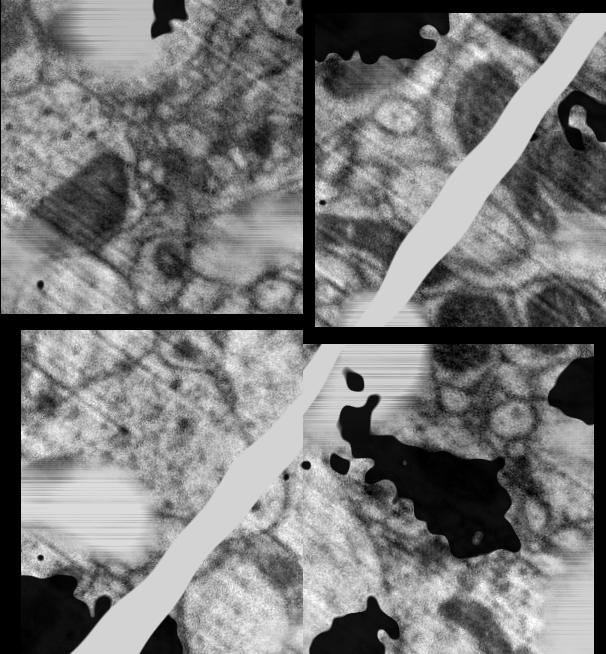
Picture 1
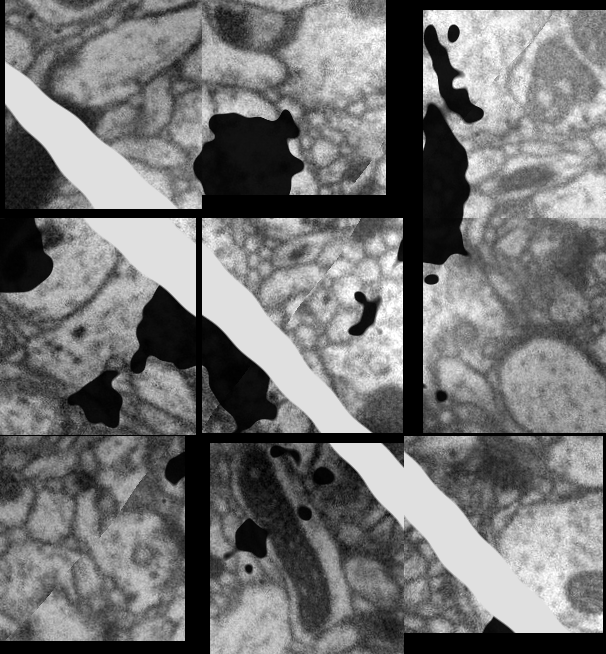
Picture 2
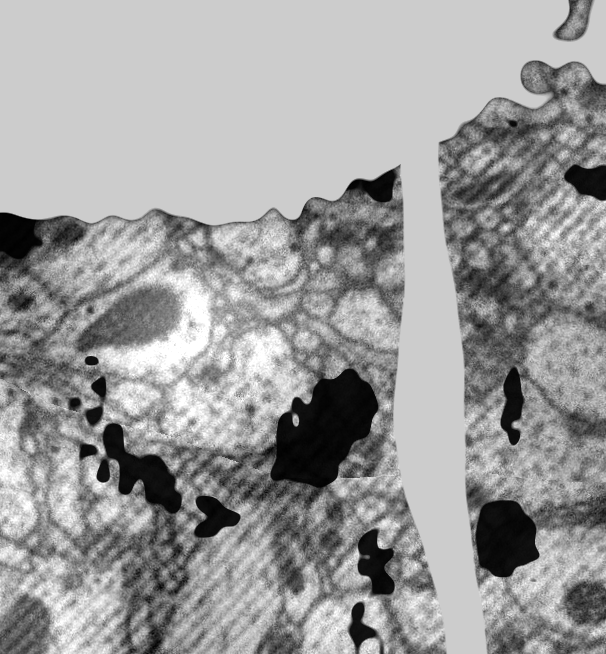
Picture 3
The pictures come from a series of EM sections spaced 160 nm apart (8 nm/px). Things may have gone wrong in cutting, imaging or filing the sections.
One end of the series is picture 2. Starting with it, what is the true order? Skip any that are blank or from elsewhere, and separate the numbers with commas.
2, 3, 1

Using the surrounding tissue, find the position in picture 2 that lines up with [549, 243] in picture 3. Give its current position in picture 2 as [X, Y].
[521, 243]

